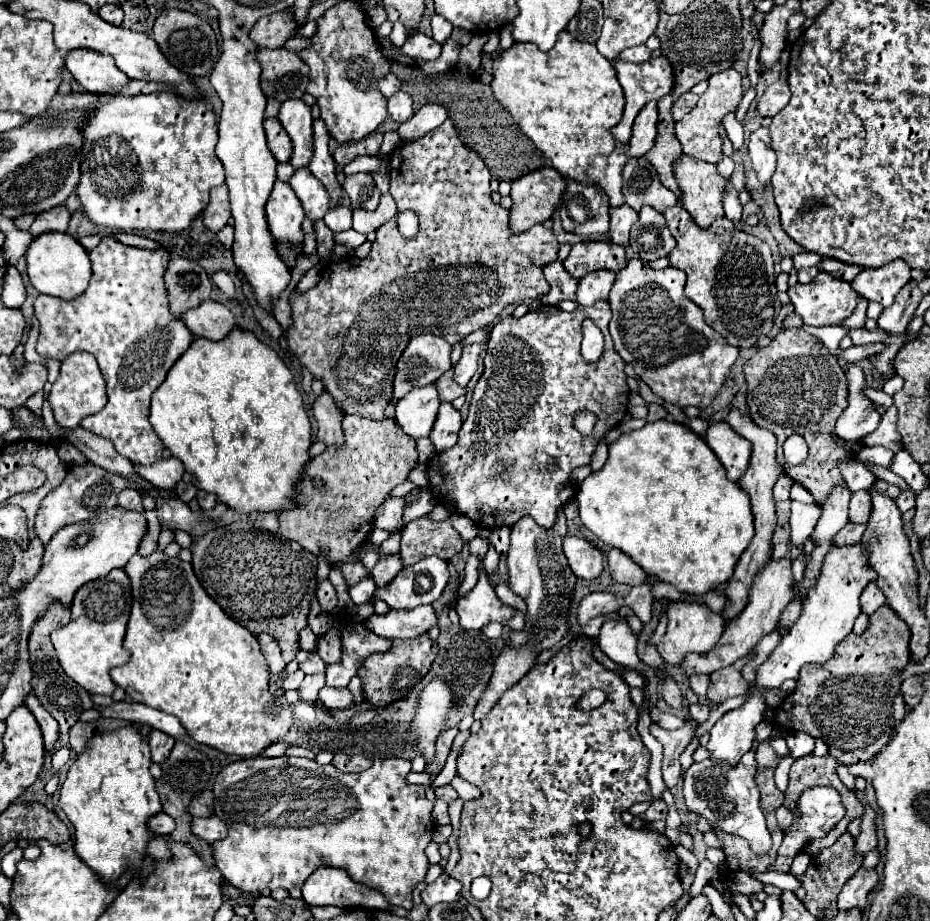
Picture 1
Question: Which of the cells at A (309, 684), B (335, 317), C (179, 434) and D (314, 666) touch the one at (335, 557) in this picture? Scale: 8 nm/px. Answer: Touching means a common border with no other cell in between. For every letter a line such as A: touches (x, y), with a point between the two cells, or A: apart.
A: apart
B: touches (369, 417)
C: touches (299, 482)
D: apart

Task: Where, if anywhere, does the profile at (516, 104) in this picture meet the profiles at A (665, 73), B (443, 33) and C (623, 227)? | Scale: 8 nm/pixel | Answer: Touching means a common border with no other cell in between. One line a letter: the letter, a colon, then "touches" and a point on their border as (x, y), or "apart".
A: touches (623, 107)
B: apart
C: touches (617, 207)

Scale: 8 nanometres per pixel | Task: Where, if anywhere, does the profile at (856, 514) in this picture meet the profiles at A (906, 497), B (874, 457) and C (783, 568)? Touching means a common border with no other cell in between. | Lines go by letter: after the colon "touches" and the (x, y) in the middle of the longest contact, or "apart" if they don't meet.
A: apart
B: apart
C: apart

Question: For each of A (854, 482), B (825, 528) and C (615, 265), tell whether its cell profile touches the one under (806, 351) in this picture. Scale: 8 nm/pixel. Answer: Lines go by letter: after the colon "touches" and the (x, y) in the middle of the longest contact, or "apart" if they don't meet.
A: touches (838, 468)
B: touches (831, 491)
C: apart

